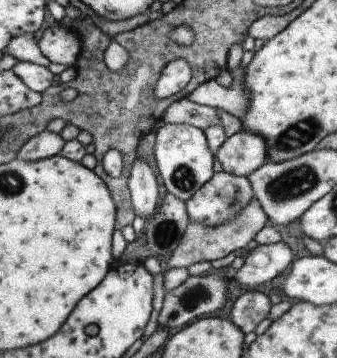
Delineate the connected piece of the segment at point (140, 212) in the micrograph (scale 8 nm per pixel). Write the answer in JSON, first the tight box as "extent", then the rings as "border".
{"extent":[127,158,159,219],"border":[[[141,158],[133,160],[130,166],[127,189],[129,190],[134,216],[148,219],[157,210],[159,186],[157,186],[151,168]]]}

